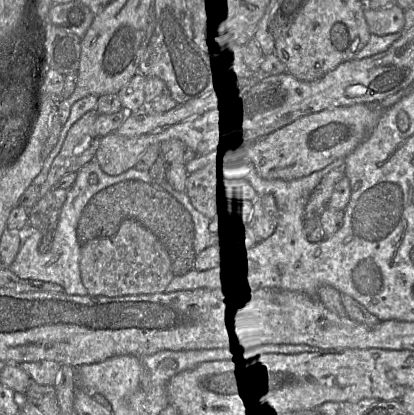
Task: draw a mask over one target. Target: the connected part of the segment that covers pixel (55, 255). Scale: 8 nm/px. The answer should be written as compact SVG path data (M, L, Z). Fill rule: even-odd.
M95 157L81 167L76 173L76 180L68 189L66 200L61 208L58 223L53 234L50 251L47 253L39 252L42 233L27 225L26 230L22 234L19 252L9 269L21 279L57 283L64 288L65 293L68 295L86 296L89 293L81 280L79 264L81 258L81 242L77 238L77 225L83 213L81 201L85 198L90 199L93 193L98 194L101 188L109 188L111 185L122 182L126 177L148 183L152 183L153 181L148 171L137 170L135 167L117 176L108 175L101 169ZM91 173L95 173L97 175L98 182L96 184L89 183L88 178Z

